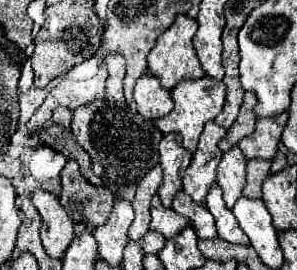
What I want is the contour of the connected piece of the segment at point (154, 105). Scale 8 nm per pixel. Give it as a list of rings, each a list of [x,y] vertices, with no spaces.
[[[149,72],[135,82],[133,100],[137,104],[137,112],[147,120],[157,120],[173,110],[171,92],[165,92],[159,80]]]

